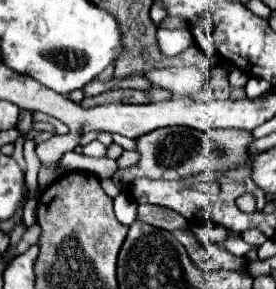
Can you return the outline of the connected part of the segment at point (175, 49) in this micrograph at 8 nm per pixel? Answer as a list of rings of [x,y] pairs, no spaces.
[[[160,28],[158,30],[158,44],[166,56],[180,54],[182,50],[186,50],[190,46],[190,42],[192,42],[190,30],[184,30],[184,28],[174,28],[174,30]]]

